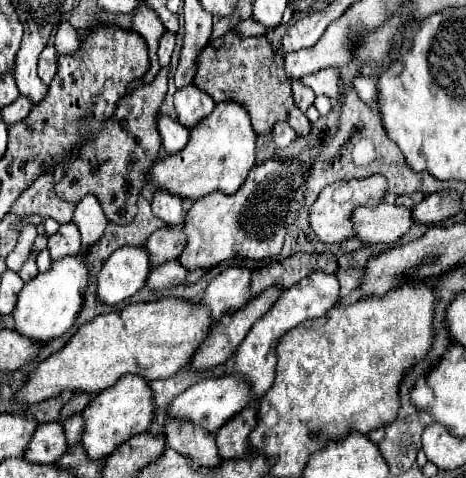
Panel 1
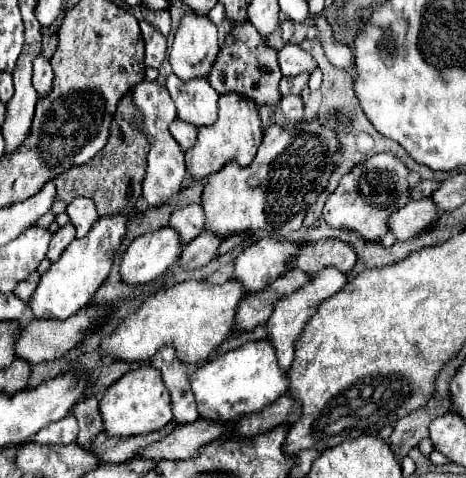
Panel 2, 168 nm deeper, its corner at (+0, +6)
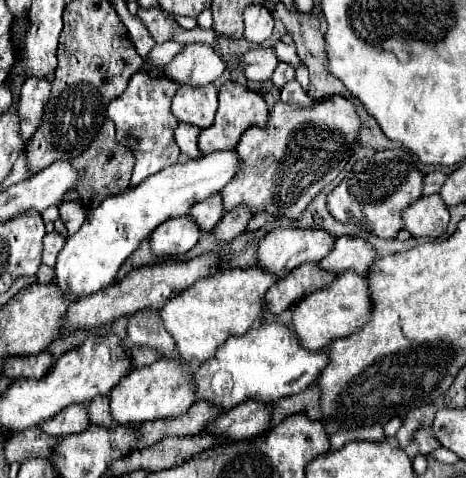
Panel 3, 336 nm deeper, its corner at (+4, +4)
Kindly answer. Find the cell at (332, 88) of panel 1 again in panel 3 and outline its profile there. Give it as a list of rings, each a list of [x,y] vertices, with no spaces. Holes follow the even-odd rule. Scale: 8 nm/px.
[[[253,48],[247,50],[243,56],[239,56],[239,68],[245,74],[245,78],[257,82],[271,80],[277,62],[279,58],[271,48]]]

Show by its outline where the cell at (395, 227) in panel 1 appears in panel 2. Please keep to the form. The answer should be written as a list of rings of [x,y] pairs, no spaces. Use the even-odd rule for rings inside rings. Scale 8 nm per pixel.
[[[431,198],[409,200],[401,210],[389,216],[387,226],[397,240],[409,240],[429,228],[439,214],[441,212],[437,212],[437,206],[433,206]]]

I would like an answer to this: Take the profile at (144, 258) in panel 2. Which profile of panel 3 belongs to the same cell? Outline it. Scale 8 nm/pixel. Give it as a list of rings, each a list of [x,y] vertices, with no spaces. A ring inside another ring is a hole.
[[[185,214],[185,216],[169,218],[165,220],[165,224],[159,224],[151,234],[149,242],[153,254],[177,256],[191,250],[197,244],[199,236],[201,236],[201,228],[189,214]]]

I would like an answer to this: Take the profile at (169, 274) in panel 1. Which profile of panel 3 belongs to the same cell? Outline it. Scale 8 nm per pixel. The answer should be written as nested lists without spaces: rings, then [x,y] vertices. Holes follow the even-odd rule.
[[[241,204],[237,208],[233,208],[231,212],[225,212],[225,216],[221,218],[221,222],[217,224],[217,228],[213,230],[213,234],[219,238],[219,242],[231,242],[235,236],[243,234],[247,228],[247,222],[251,220],[253,212],[249,210],[249,206]]]

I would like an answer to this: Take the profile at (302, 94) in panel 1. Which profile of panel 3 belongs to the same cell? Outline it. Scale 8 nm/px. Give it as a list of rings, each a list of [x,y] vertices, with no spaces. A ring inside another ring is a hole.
[[[279,62],[277,68],[275,68],[275,72],[273,72],[273,84],[275,84],[277,88],[283,88],[283,86],[285,86],[289,80],[293,80],[293,78],[295,78],[293,66],[287,64],[287,62]]]

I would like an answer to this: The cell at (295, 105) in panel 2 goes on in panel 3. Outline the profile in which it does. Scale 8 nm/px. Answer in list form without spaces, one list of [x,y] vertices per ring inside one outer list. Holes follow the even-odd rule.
[[[291,80],[289,84],[285,84],[285,88],[281,90],[281,100],[283,102],[295,102],[301,106],[313,104],[313,98],[301,88],[301,84],[297,80]]]

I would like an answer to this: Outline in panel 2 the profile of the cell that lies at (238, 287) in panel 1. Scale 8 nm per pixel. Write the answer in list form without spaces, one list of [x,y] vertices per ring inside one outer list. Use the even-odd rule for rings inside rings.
[[[261,238],[257,242],[245,246],[243,252],[235,258],[231,280],[239,282],[243,286],[243,290],[245,290],[245,294],[261,292],[263,288],[269,286],[269,282],[273,282],[275,278],[279,278],[287,270],[285,268],[287,258],[297,254],[299,248],[301,248],[299,242],[287,242],[287,240],[277,240],[277,238]]]

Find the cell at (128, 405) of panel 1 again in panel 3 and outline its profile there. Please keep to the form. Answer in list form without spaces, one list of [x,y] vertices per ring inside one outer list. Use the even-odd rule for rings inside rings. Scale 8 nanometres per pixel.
[[[159,358],[151,366],[135,368],[119,380],[111,390],[111,414],[117,424],[143,424],[147,420],[173,418],[189,410],[197,398],[197,388],[193,386],[193,370],[187,362],[179,358]]]

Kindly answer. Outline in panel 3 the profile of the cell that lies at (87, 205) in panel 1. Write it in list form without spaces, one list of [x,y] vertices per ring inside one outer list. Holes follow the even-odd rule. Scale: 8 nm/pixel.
[[[63,202],[59,206],[59,218],[65,222],[67,232],[75,234],[79,230],[79,226],[83,224],[83,220],[85,220],[85,210],[79,202]]]

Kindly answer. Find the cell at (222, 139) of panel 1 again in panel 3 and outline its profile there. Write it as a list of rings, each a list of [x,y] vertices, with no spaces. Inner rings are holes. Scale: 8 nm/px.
[[[225,82],[219,90],[219,108],[215,114],[215,122],[209,128],[205,128],[199,136],[201,154],[209,154],[217,150],[233,150],[247,128],[251,128],[253,124],[263,128],[267,126],[267,120],[269,120],[269,106],[259,92],[253,92],[237,82]]]

